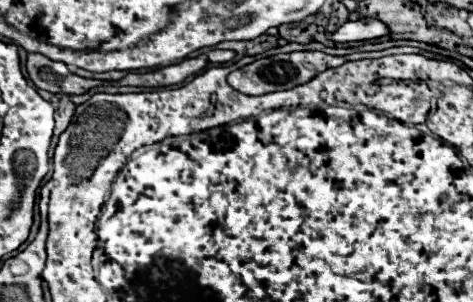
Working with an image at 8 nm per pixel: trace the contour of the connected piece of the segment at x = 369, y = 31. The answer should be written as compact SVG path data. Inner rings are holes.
M356 19L356 21L348 21L344 23L340 29L336 29L336 33L330 35L332 41L338 43L350 43L350 41L370 41L370 39L378 39L388 35L390 29L386 23L382 23L380 19Z

